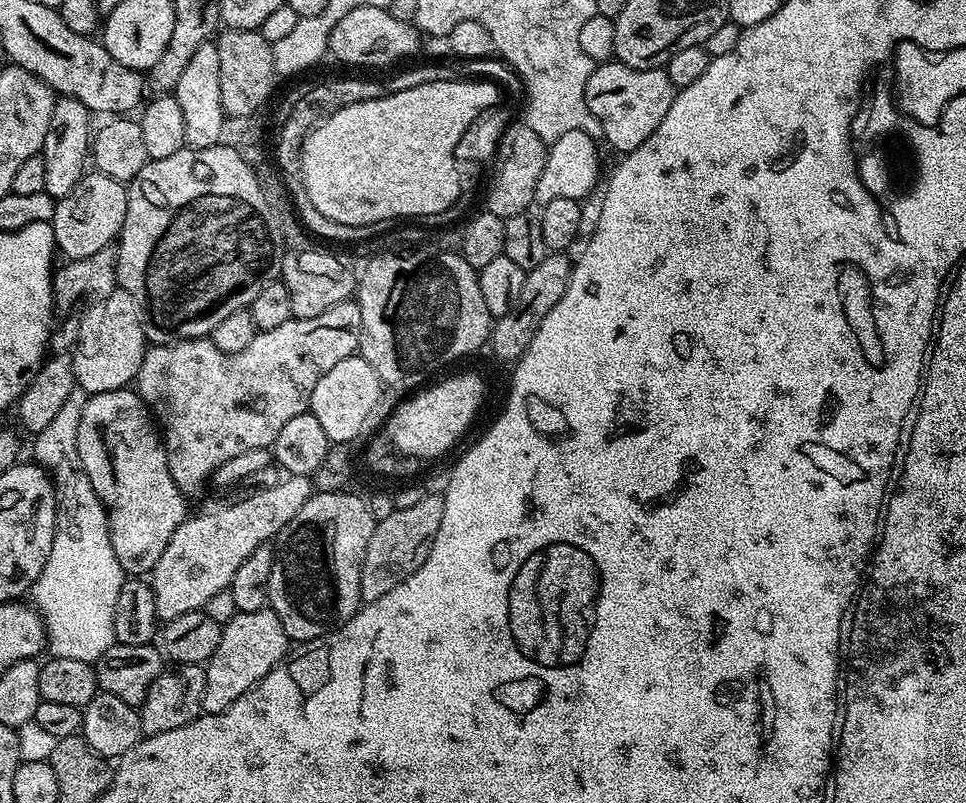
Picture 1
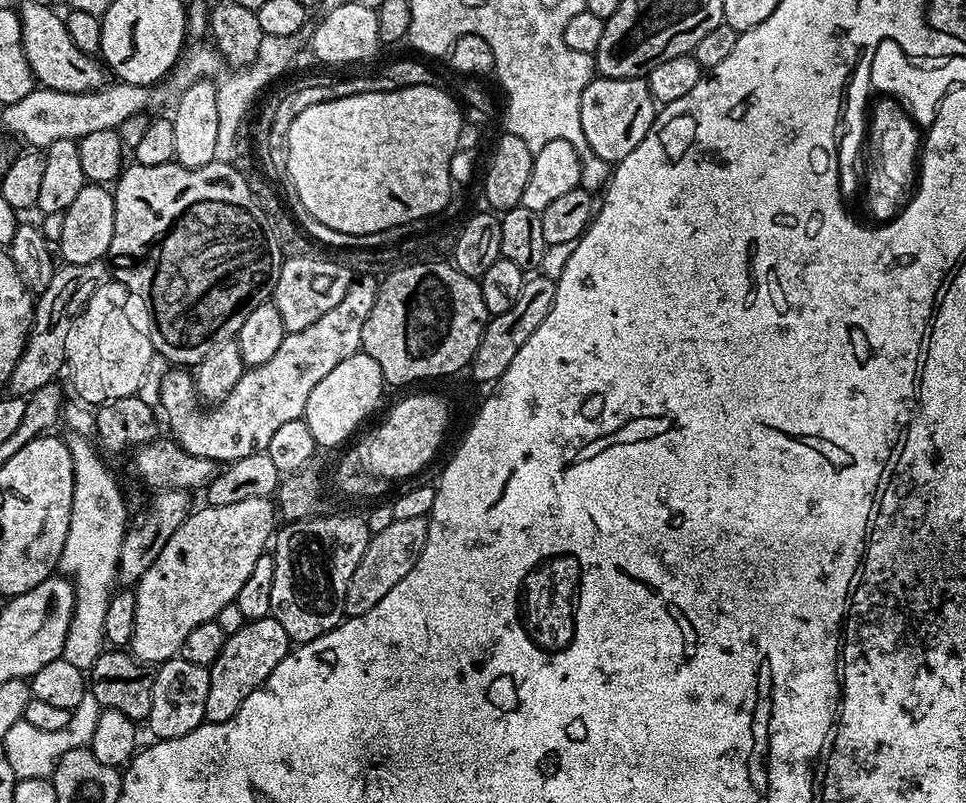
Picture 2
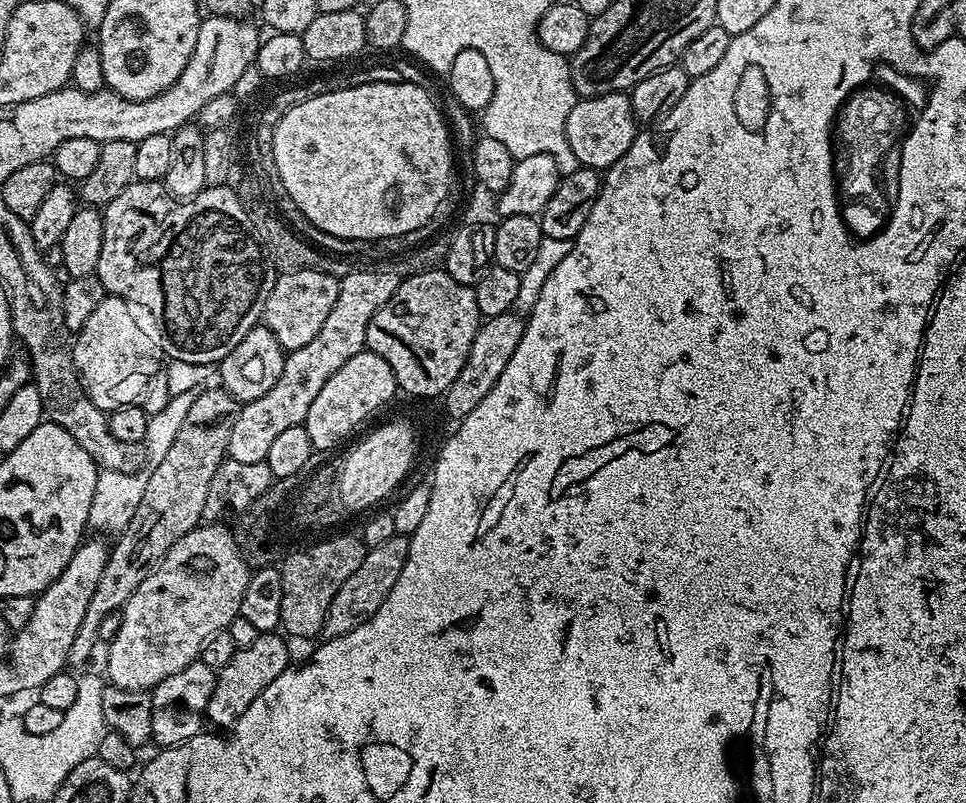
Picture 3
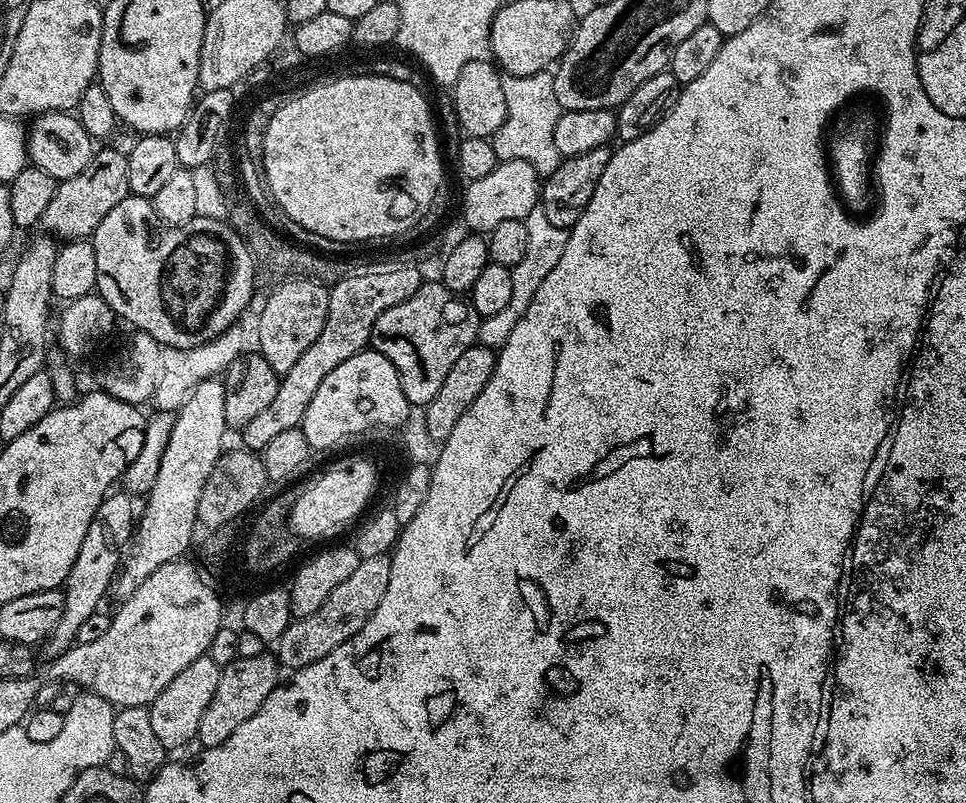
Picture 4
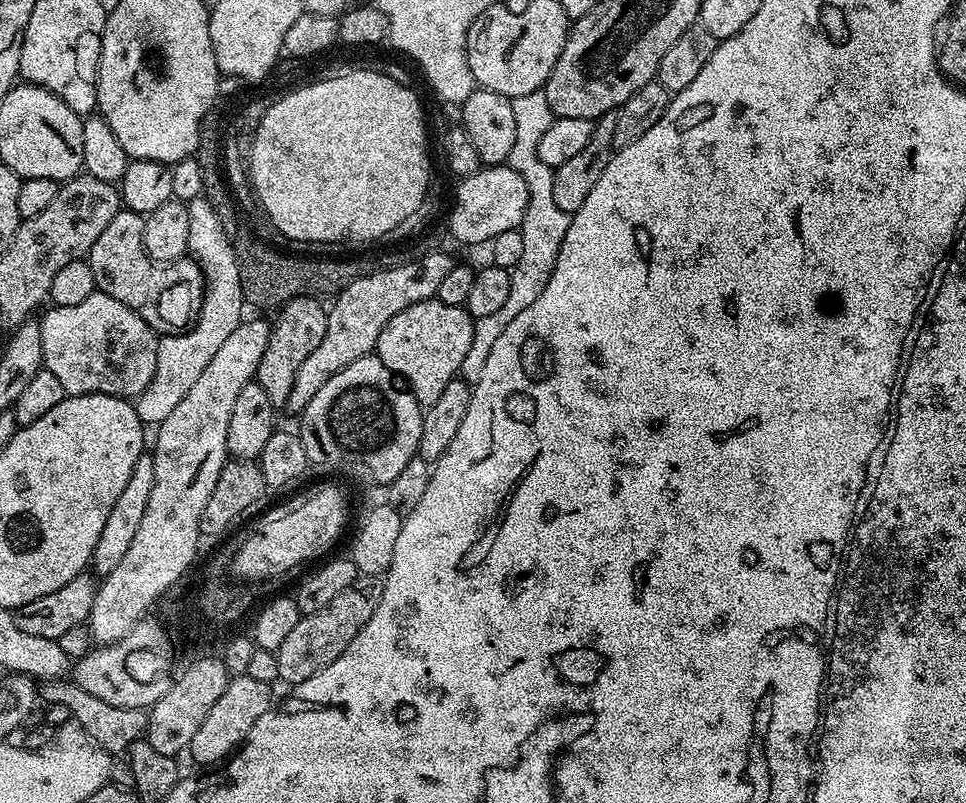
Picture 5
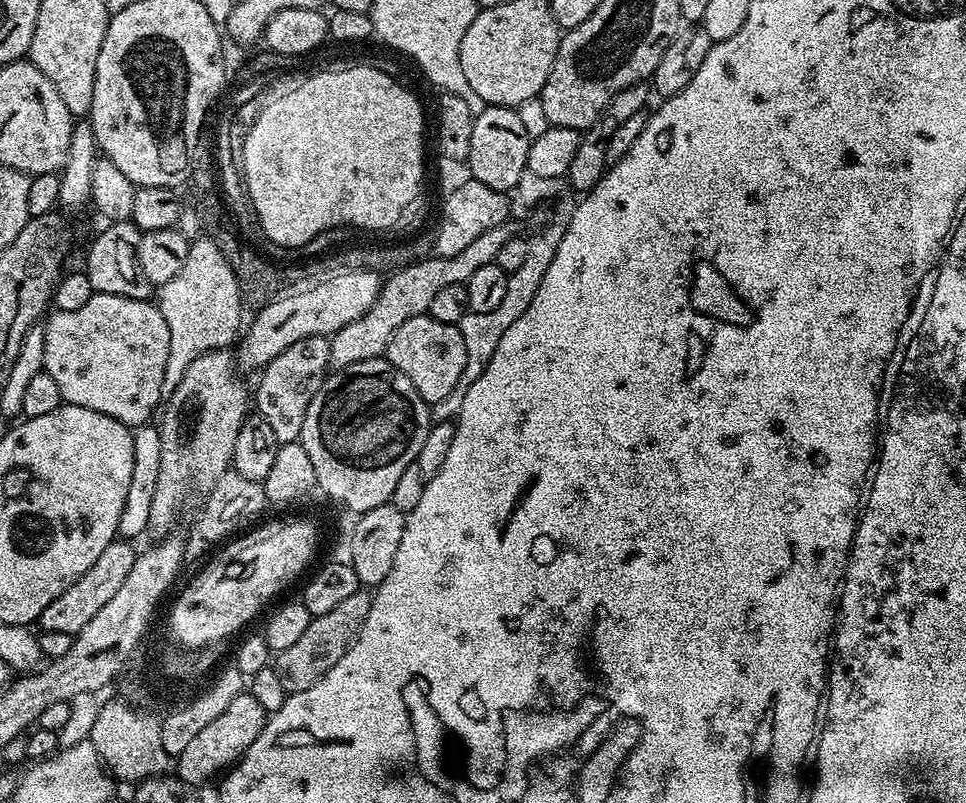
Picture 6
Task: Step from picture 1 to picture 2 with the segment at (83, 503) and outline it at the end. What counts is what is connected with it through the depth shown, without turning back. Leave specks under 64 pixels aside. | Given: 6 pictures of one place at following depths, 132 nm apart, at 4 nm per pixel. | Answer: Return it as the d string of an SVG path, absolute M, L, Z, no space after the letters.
M75 434L67 437L70 458L74 462L74 502L70 510L70 530L66 546L60 555L59 571L71 580L76 589L76 605L72 611L70 630L62 659L90 670L100 653L105 651L104 627L106 606L117 587L116 571L124 533L129 527L128 504L116 476L104 465L104 460L92 449L93 441Z

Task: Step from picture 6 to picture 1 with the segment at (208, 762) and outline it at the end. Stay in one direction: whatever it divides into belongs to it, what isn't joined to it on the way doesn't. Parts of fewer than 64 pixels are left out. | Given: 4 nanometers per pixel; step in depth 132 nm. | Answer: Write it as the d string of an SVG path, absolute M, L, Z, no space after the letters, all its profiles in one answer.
M265 606L262 610L253 612L237 612L234 618L230 618L230 622L222 625L218 650L214 650L204 668L206 686L202 694L203 711L225 712L238 698L242 698L242 694L246 694L259 680L266 678L266 674L270 674L270 670L274 670L276 663L284 659L289 651L290 641L286 630L282 630L282 622L278 622L278 614L274 614L271 607Z

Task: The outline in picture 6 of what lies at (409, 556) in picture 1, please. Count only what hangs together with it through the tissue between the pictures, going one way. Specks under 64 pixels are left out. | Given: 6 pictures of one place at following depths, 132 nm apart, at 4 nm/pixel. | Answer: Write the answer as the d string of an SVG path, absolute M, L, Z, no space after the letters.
M361 590L350 594L350 598L344 599L327 614L314 616L310 626L306 626L306 631L295 640L294 646L282 650L275 657L276 673L278 678L282 678L282 686L289 694L310 690L310 686L322 679L332 669L334 662L338 662L338 658L342 658L342 654L346 654L346 650L350 650L350 646L356 643L366 622L366 614L370 614L372 597L371 591Z

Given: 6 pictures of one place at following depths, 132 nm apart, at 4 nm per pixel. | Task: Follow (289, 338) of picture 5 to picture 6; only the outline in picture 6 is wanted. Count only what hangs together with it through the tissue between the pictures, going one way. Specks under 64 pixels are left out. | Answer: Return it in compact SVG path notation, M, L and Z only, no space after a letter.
M326 336L302 338L302 342L294 342L294 346L286 346L278 358L269 360L259 373L260 381L254 388L254 408L274 430L277 445L295 444L302 434L302 422L306 422L306 410L310 410L310 402L314 402L314 394L318 390L330 369L330 350L332 341Z

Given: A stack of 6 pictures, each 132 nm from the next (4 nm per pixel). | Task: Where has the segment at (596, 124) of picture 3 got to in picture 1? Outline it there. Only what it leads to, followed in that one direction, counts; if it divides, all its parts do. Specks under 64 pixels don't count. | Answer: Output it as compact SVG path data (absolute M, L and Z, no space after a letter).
M600 62L593 67L590 82L586 82L584 101L590 114L594 114L594 118L598 118L600 136L608 139L609 146L617 148L620 154L627 154L633 152L638 146L642 146L642 142L646 142L646 138L650 138L650 134L654 134L654 130L658 130L662 118L666 118L666 110L670 110L670 106L674 102L677 91L678 89L674 86L674 82L670 82L664 68L638 70L619 62Z

